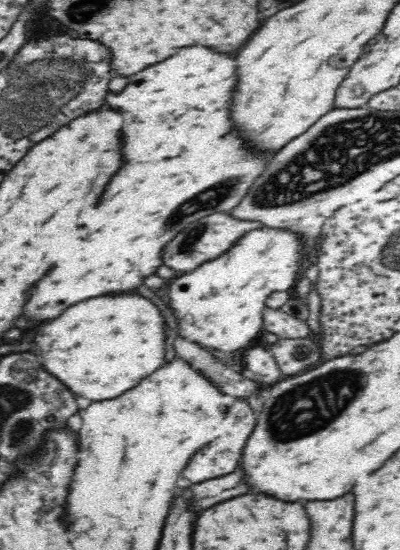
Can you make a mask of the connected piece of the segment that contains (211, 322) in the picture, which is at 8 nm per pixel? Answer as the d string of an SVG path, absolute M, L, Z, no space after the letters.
M260 226L246 232L222 257L172 281L170 297L180 317L178 332L220 351L246 347L262 331L266 298L297 285L304 272L304 251L306 240L292 230Z

